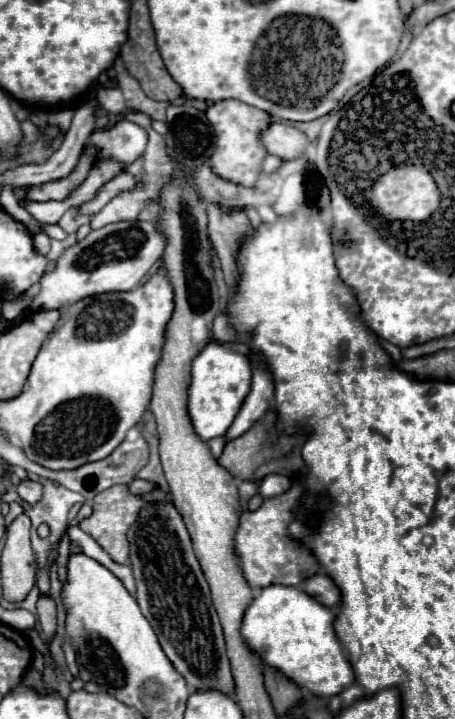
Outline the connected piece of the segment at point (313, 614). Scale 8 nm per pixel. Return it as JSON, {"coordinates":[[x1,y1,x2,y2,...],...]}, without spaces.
{"coordinates":[[269,585,261,589,255,601,249,605,241,633,247,645,269,665,277,665,297,685,305,685,319,697,333,697,345,687,355,683,355,673,349,659,343,655,343,647,333,629,335,613,315,601,309,593,287,587]]}

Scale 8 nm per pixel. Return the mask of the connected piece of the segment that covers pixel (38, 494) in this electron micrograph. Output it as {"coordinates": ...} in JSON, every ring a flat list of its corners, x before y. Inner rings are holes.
{"coordinates":[[27,479,27,481,21,481,21,483,17,485,17,493,19,493,25,501,29,501,29,503,37,503,37,501,43,497,43,485,41,485,39,481]]}

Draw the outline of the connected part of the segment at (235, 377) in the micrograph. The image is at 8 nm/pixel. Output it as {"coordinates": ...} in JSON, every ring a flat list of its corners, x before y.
{"coordinates":[[209,343,193,361,191,385,189,385,189,417,197,435,205,441,225,435,235,415,239,413,249,389,251,389,251,363,249,357,231,351,223,345]]}

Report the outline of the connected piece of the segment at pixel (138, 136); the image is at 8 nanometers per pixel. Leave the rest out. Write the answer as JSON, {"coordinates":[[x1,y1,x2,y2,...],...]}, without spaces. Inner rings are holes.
{"coordinates":[[119,121,111,129,95,131,89,139,89,145,99,149,99,161,117,159,129,165,143,155,147,145,147,131,133,121]]}

